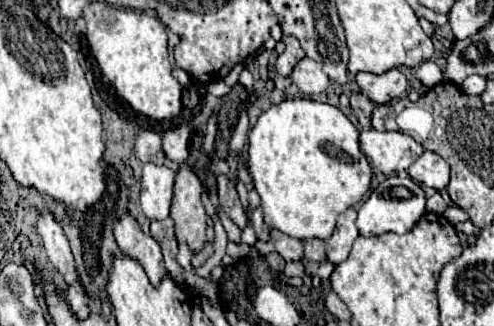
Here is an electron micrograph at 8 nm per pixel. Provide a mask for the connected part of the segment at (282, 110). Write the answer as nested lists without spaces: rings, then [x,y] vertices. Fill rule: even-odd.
[[[294,98],[270,106],[250,130],[248,142],[248,172],[262,198],[264,222],[292,238],[330,238],[336,218],[370,188],[372,168],[360,150],[358,130],[326,102]]]

